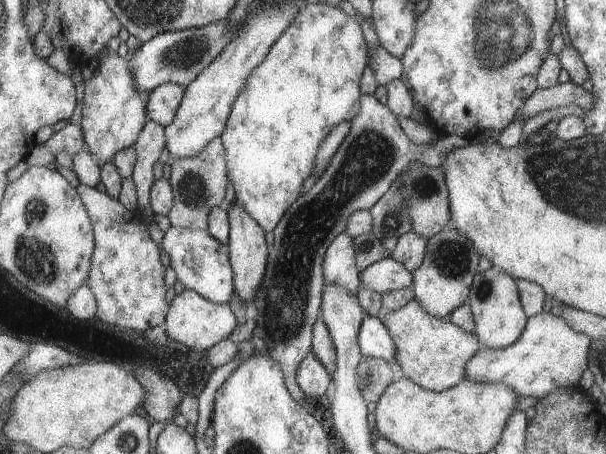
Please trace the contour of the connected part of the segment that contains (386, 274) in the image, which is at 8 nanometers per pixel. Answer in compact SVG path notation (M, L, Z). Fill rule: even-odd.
M387 257L369 264L358 273L358 278L361 287L381 295L397 288L411 287L413 276L410 273L403 264Z

